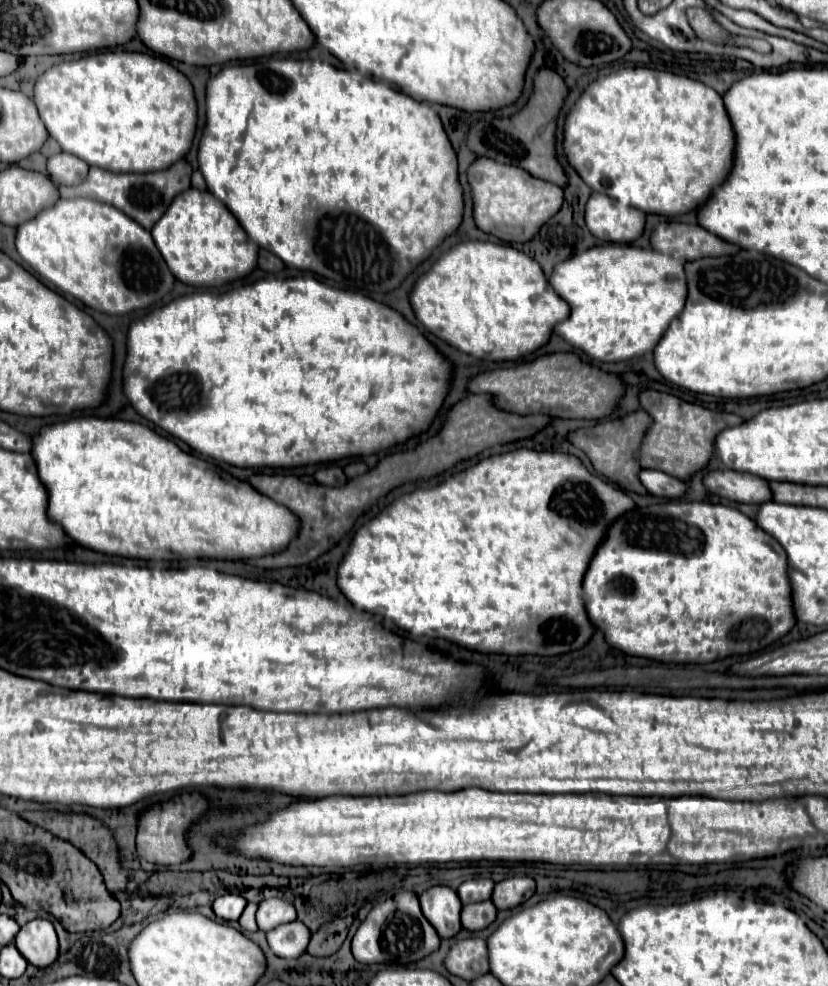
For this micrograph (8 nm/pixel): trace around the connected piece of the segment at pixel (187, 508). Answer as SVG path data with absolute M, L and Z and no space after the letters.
M80 416L66 422L56 422L50 426L44 426L38 430L36 436L32 436L34 448L30 450L32 460L38 468L38 476L42 486L48 492L48 520L58 524L68 538L72 538L78 546L104 552L104 554L116 554L126 558L150 558L150 560L190 560L190 558L224 558L224 560L238 560L238 558L258 558L264 554L278 552L288 546L292 536L296 534L296 518L290 510L284 506L278 506L270 498L262 496L248 484L240 482L238 478L232 478L230 474L222 472L216 464L206 462L202 458L196 458L184 450L180 450L172 440L162 438L148 426L136 424L136 422L124 422L124 420L108 420L108 418L94 418L94 416Z

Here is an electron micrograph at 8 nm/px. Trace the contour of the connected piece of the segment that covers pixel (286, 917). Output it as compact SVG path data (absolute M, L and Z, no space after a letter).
M268 898L258 904L256 922L258 922L258 928L264 932L294 920L296 920L296 908L282 898Z

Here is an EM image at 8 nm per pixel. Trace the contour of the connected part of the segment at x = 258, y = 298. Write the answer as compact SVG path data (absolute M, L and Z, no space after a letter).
M308 276L266 278L254 284L228 290L224 294L194 292L180 296L130 324L126 338L126 360L122 368L122 390L130 400L132 408L142 418L154 422L168 434L180 438L198 454L228 462L238 468L260 468L260 466L294 468L302 464L340 460L346 456L374 454L382 448L390 448L392 444L404 442L412 434L420 434L422 430L428 428L430 420L434 418L444 400L448 382L450 382L450 362L442 358L436 352L436 348L420 334L420 330L410 322L406 322L396 310L360 292L335 288Z

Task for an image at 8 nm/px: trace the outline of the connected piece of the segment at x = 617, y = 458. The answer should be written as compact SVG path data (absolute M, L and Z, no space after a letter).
M642 410L638 412L630 412L624 414L622 418L616 420L608 420L608 422L600 422L596 426L590 428L580 428L568 434L568 442L574 444L576 448L580 448L592 462L594 470L598 474L602 474L608 482L616 484L618 488L626 490L626 492L636 492L636 494L646 494L644 486L638 480L638 472L640 472L640 464L636 462L636 452L640 448L642 436L650 426L650 416Z

